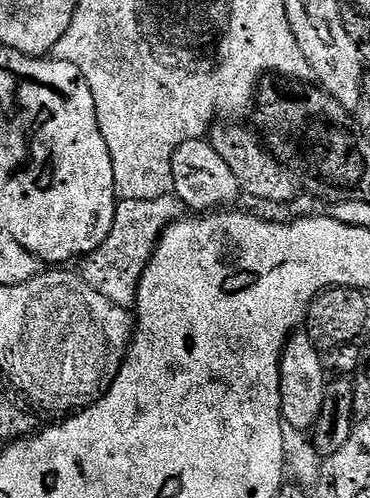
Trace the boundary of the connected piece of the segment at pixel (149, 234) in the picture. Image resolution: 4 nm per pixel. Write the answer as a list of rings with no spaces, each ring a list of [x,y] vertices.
[[[164,195],[151,201],[120,200],[111,225],[111,233],[80,264],[79,274],[95,293],[103,293],[107,301],[129,309],[137,302],[137,286],[143,273],[149,268],[153,250],[157,247],[162,233],[186,214],[187,208],[176,195]]]

